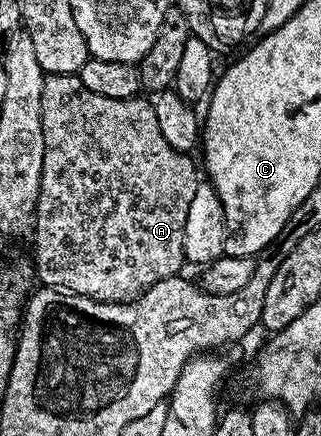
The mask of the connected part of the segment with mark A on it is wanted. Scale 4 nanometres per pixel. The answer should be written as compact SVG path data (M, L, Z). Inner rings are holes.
M46 74L44 80L44 92L42 93L42 131L44 132L44 160L42 161L42 175L40 176L40 188L38 189L38 209L34 212L34 225L32 230L32 239L34 238L34 270L38 273L38 278L43 287L52 290L64 290L71 294L83 294L85 298L95 298L97 302L132 302L138 295L150 290L152 284L156 284L165 278L175 277L179 273L178 270L184 266L186 262L186 254L184 252L184 220L188 220L188 207L192 205L192 196L196 196L196 188L200 181L198 170L194 167L193 157L189 153L182 153L172 148L164 140L164 135L160 132L159 121L156 120L156 112L154 111L153 101L147 100L145 97L125 98L124 100L112 100L108 96L99 96L96 92L91 92L89 88L84 88L84 84L78 78L77 74Z

